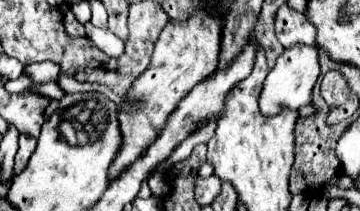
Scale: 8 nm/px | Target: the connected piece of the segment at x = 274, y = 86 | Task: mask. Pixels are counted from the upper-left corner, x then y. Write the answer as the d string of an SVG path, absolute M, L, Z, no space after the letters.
M298 44L298 48L288 48L284 54L276 60L274 68L268 72L264 90L260 94L260 110L266 118L278 116L282 110L294 110L298 112L302 106L312 104L312 88L318 80L320 66L318 66L318 52L316 48L308 48Z

